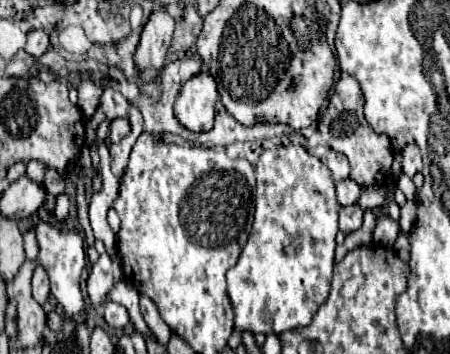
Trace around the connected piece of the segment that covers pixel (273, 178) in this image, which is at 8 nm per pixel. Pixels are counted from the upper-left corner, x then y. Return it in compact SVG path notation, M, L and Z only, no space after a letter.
M282 145L274 151L264 151L256 165L256 179L254 223L238 263L226 273L228 299L234 311L236 331L280 335L282 331L308 325L316 315L316 309L328 299L340 205L328 167L312 157L302 145Z

